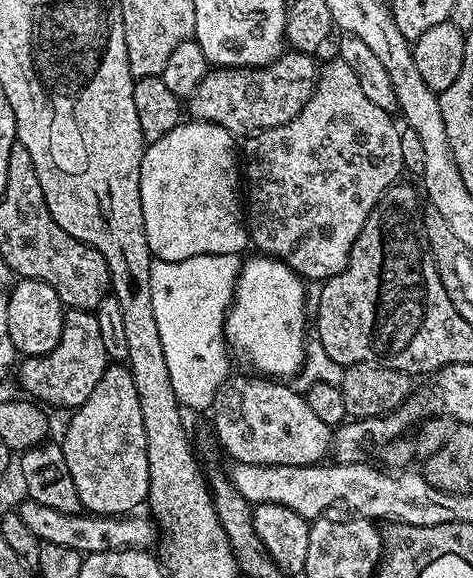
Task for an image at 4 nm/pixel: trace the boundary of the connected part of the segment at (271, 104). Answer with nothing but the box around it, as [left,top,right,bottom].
[187,52,319,136]

